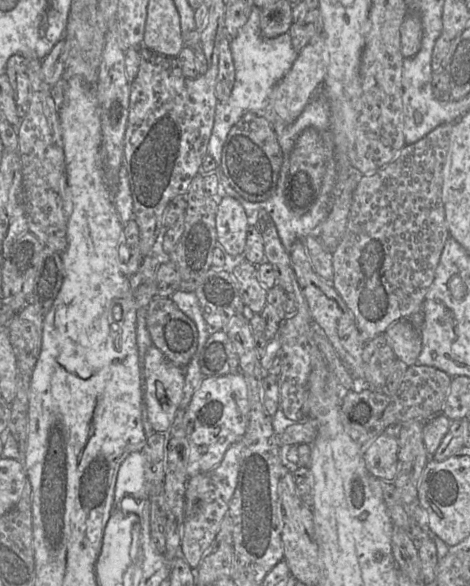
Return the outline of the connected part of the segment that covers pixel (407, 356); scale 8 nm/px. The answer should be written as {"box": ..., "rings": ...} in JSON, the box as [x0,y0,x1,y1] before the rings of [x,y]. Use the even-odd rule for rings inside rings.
{"box":[383,318,422,366],"rings":[[[403,318],[393,323],[383,334],[397,358],[408,366],[417,364],[422,350],[420,329],[415,328],[409,318]]]}

